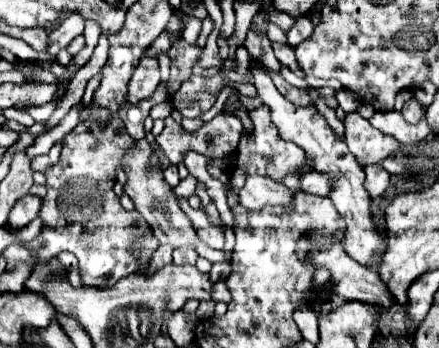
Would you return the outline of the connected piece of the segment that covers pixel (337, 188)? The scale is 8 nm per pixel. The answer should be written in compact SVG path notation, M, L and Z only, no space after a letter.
M255 62L251 64L251 74L253 74L253 86L257 90L257 96L261 98L261 102L271 110L271 122L277 126L279 136L283 140L291 140L295 142L299 148L305 150L307 156L307 166L311 166L313 172L321 172L329 178L331 182L331 192L329 198L333 200L335 208L339 210L339 214L345 218L347 228L345 228L345 238L343 238L343 246L345 252L361 262L363 266L375 266L375 262L381 256L381 250L385 246L385 236L379 234L373 226L373 214L369 210L371 206L371 198L363 186L365 182L365 172L359 166L359 162L355 160L355 156L349 152L347 144L339 138L333 136L331 128L327 126L325 118L317 112L315 106L303 108L303 106L295 106L291 104L285 96L279 94L279 90L273 86L273 80L269 74L265 74Z

